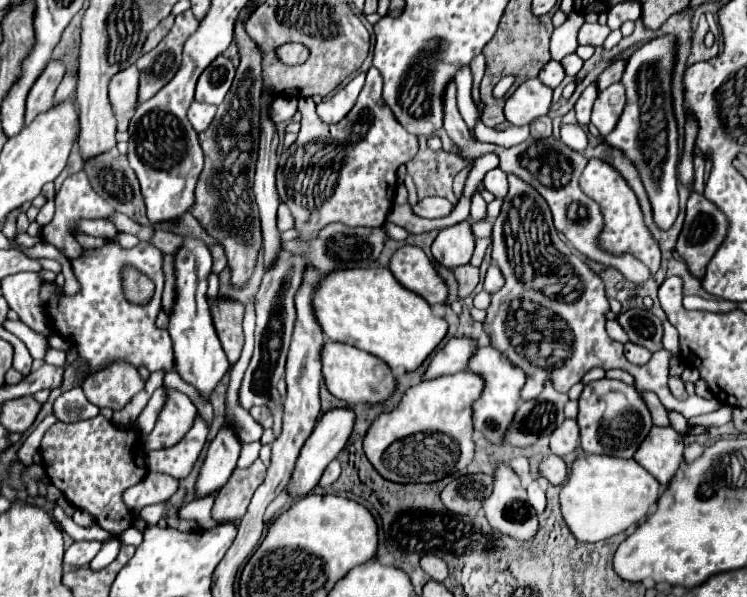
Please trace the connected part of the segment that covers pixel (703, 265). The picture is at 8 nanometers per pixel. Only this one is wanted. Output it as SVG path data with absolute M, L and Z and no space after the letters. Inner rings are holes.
M691 194L689 202L687 202L685 224L683 224L683 230L681 230L679 238L677 238L675 250L685 260L685 264L689 266L693 276L697 276L697 278L705 276L705 270L707 270L707 264L709 264L711 256L717 252L719 244L723 244L723 240L727 236L727 228L729 228L727 216L723 216L713 202L709 202L705 196Z

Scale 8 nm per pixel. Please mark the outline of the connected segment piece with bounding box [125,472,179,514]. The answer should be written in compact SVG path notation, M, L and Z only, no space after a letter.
M149 472L143 482L139 482L137 486L125 492L125 504L135 514L139 514L143 506L169 500L177 492L177 488L179 488L177 478L169 474L161 474L161 472Z

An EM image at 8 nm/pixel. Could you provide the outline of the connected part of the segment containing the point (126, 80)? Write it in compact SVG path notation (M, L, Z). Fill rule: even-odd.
M131 66L117 76L113 76L109 84L109 100L115 116L131 116L137 106L137 90L139 90L139 70Z

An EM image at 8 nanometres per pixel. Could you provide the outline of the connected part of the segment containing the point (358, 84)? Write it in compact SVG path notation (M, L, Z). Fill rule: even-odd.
M357 74L347 86L343 86L335 96L331 96L331 100L323 100L321 104L317 104L317 114L319 118L323 118L325 122L339 122L343 120L349 110L353 108L353 104L357 102L357 96L363 88L365 82L365 74Z

